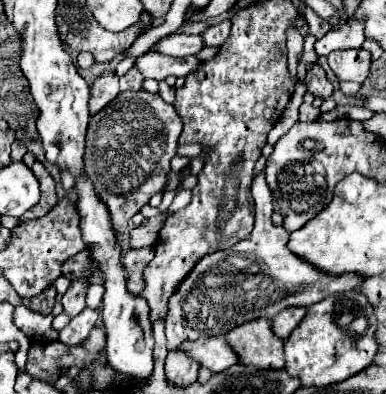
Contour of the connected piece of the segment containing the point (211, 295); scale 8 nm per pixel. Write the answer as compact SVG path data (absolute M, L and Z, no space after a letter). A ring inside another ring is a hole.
M264 172L256 174L250 186L256 210L254 230L248 238L232 248L206 254L196 262L194 270L180 282L168 302L166 338L168 350L174 350L184 340L202 336L224 336L232 328L256 318L274 318L280 310L290 306L312 306L334 292L354 290L362 280L354 274L328 276L304 260L296 258L288 248L288 230L272 224L272 196L264 180ZM210 318L210 330L208 330Z

